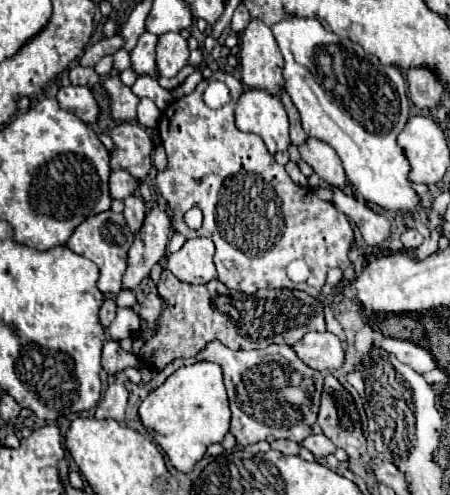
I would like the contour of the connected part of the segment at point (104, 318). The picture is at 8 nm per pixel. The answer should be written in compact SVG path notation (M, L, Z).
M107 299L103 305L101 305L101 311L99 311L99 321L103 327L109 327L109 323L113 321L115 317L115 301L113 299Z

